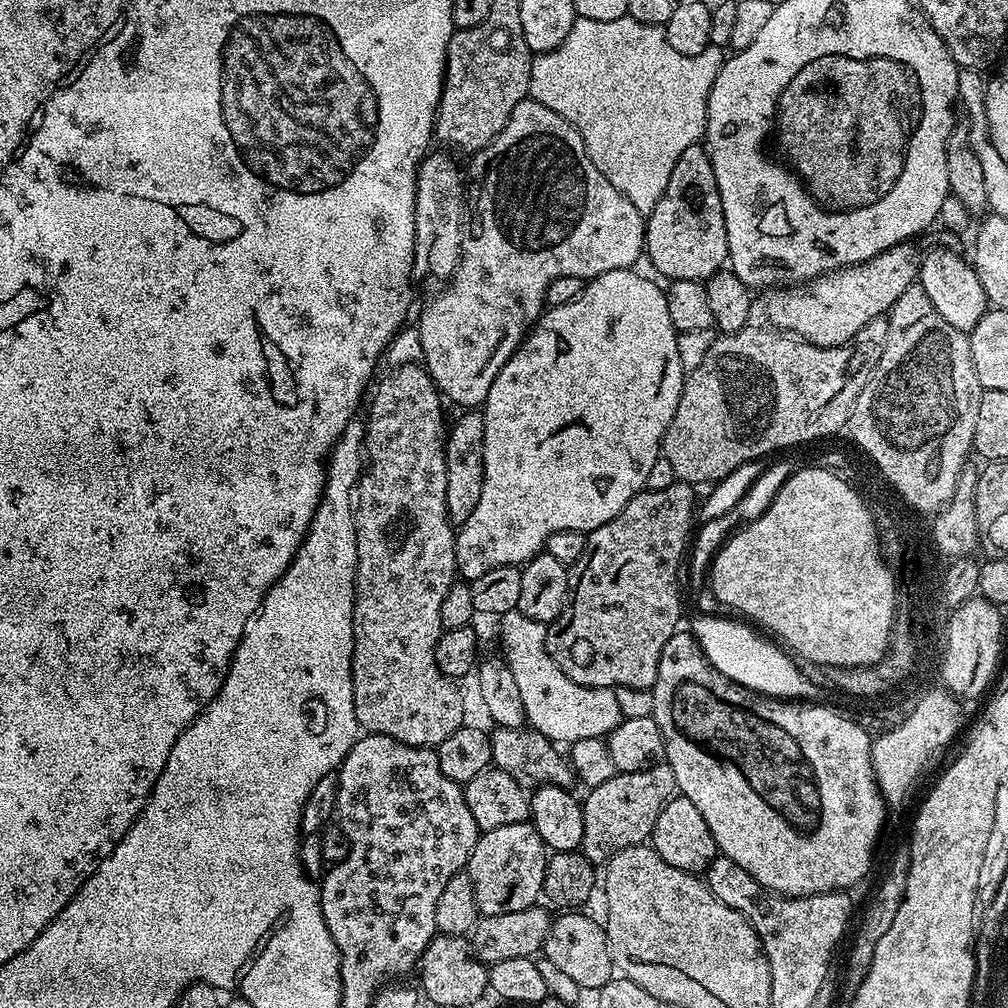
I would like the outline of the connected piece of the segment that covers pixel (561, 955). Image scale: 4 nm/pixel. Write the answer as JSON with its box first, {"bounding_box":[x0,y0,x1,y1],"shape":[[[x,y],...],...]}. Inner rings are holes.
{"bounding_box":[542,910,614,990],"shape":[[[568,910],[560,917],[557,915],[553,919],[548,937],[544,939],[542,949],[543,959],[554,962],[562,974],[567,974],[569,978],[574,978],[578,982],[581,990],[598,990],[614,976],[614,965],[610,946],[608,945],[608,933],[605,925],[596,920],[591,920],[588,916],[583,916],[583,911]]]}

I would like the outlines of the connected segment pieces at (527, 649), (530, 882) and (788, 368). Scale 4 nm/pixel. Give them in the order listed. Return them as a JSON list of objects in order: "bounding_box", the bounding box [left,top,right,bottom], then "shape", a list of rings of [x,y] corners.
[{"bounding_box":[498,610,624,744],"shape":[[[518,610],[508,611],[499,617],[498,624],[500,624],[500,642],[503,650],[501,653],[514,677],[514,682],[517,683],[518,690],[521,691],[524,717],[529,727],[542,733],[553,743],[571,744],[584,738],[605,737],[621,724],[624,713],[622,713],[622,704],[618,698],[619,693],[615,689],[582,686],[563,674],[562,668],[550,658],[545,644],[548,633],[547,625],[535,622]]]},{"bounding_box":[466,820,549,917],"shape":[[[528,820],[481,832],[474,850],[468,855],[466,869],[470,882],[474,882],[477,913],[486,917],[514,914],[514,910],[533,907],[544,891],[543,878],[549,855],[549,849],[544,847],[538,830]]]},{"bounding_box":[662,326,850,486],"shape":[[[749,326],[737,332],[717,335],[712,341],[710,350],[706,350],[706,358],[702,358],[702,362],[698,362],[698,366],[694,371],[685,375],[682,394],[678,398],[678,410],[674,410],[674,418],[666,430],[662,445],[662,455],[666,458],[666,462],[670,462],[677,481],[693,486],[701,486],[700,484],[712,486],[717,481],[726,478],[732,470],[737,470],[738,466],[742,466],[743,463],[763,461],[765,459],[764,456],[769,455],[768,457],[771,457],[773,454],[783,453],[780,452],[783,449],[795,449],[796,446],[792,440],[796,440],[796,436],[800,436],[800,428],[804,428],[804,424],[808,424],[808,421],[814,419],[815,415],[842,390],[845,381],[850,375],[847,352],[849,349],[847,347],[831,348],[830,346],[818,346],[789,333],[781,332],[771,326],[763,327],[755,328],[755,326]]]}]

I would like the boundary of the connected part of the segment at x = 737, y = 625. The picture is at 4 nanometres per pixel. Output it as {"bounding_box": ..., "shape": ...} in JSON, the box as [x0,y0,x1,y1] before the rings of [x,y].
{"bounding_box":[690,615,821,700],"shape":[[[697,615],[694,618],[690,631],[702,646],[704,656],[732,682],[778,700],[799,700],[798,698],[821,696],[821,688],[798,668],[799,663],[785,649],[780,650],[772,644],[774,642],[771,639],[768,641],[756,634],[748,628],[750,626],[747,623],[728,620],[726,616]]]}

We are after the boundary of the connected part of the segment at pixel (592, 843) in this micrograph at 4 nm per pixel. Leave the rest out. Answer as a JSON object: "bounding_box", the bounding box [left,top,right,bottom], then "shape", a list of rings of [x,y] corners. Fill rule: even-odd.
{"bounding_box":[580,762,677,862],"shape":[[[667,762],[650,764],[637,772],[617,772],[610,782],[587,789],[588,797],[582,800],[584,829],[580,843],[585,858],[606,862],[618,850],[626,850],[626,846],[645,843],[651,837],[654,822],[658,822],[658,814],[677,792],[674,770]]]}

